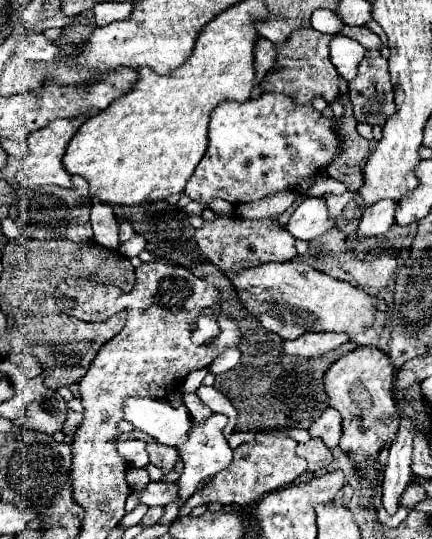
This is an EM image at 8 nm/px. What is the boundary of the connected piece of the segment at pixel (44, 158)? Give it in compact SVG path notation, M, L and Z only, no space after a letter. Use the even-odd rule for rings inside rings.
M86 112L78 118L62 118L62 120L54 120L52 124L48 124L46 128L40 128L36 132L32 132L28 136L28 144L30 144L30 152L26 156L24 168L18 172L18 180L22 186L44 186L44 184L56 184L62 188L72 188L72 176L66 172L62 158L66 152L68 142L72 140L72 136L76 134L76 130L90 118L94 116L94 112Z

